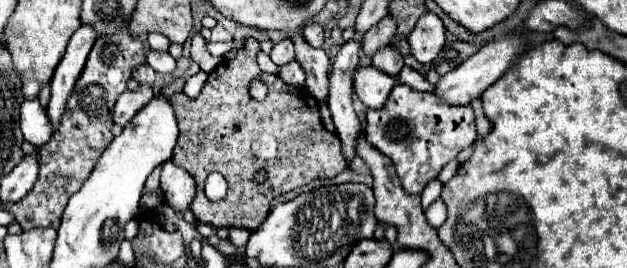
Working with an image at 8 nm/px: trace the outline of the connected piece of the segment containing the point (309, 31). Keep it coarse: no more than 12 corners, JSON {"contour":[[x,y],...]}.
{"contour":[[309,23],[303,37],[311,47],[323,45],[323,27]]}

